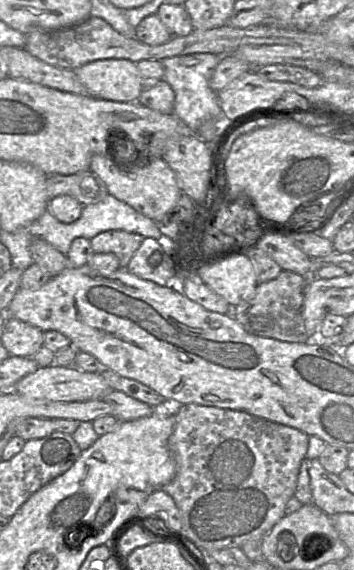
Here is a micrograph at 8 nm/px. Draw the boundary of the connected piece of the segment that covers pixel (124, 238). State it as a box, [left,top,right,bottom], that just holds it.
[90,231,145,269]

